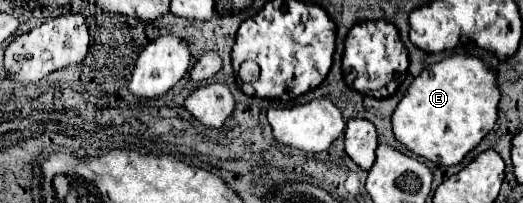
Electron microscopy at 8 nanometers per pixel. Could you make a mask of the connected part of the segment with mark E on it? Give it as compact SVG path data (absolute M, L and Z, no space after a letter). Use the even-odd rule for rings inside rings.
M452 54L422 70L392 116L394 136L414 154L440 166L454 166L474 150L498 120L500 90L496 74L474 54Z

